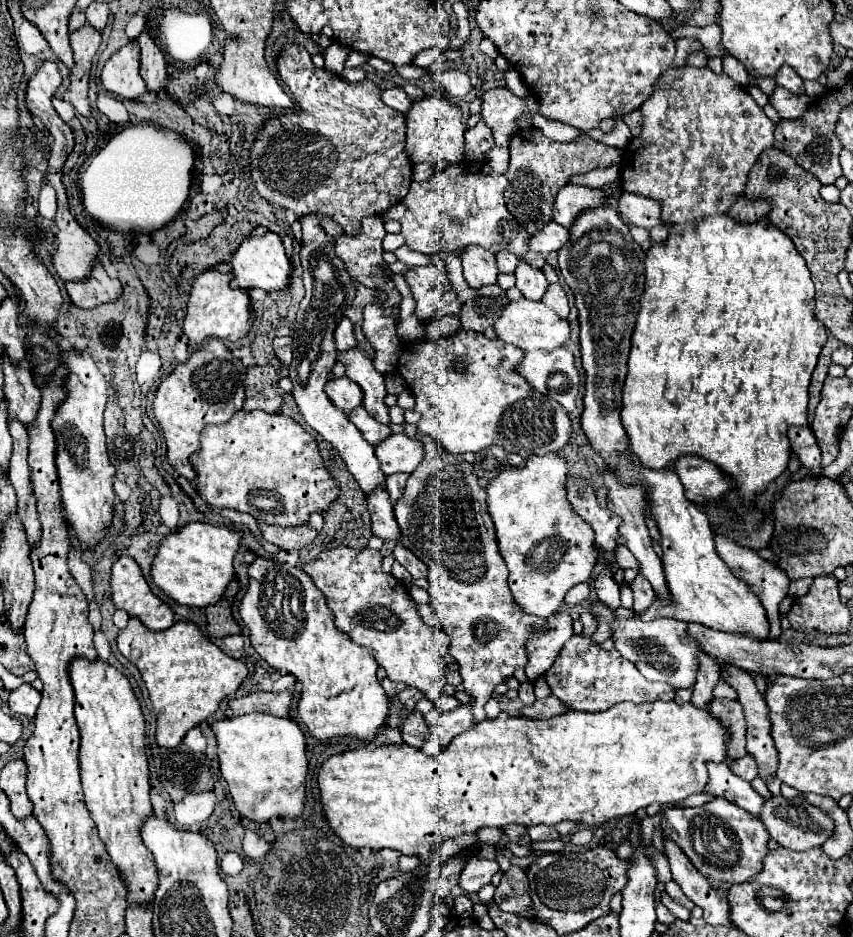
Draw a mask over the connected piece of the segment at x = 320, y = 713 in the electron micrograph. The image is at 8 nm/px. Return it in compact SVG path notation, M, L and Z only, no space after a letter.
M255 558L249 566L249 590L239 606L241 620L251 630L251 644L257 654L275 670L293 674L301 684L301 700L297 704L299 718L309 728L317 740L327 740L333 736L355 736L361 740L371 740L379 726L385 724L389 698L383 694L377 682L377 662L371 650L357 646L347 634L341 634L333 624L331 610L325 606L321 590L301 568L279 570L275 574L275 562L269 558Z

